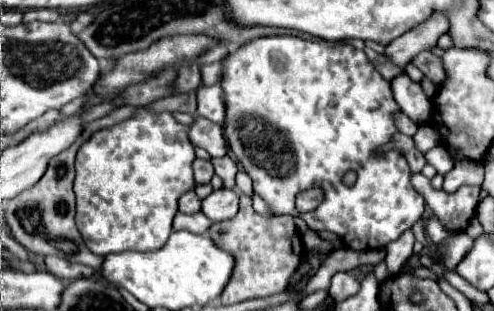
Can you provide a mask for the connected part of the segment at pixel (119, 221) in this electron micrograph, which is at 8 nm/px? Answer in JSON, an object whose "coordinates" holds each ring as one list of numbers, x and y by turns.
{"coordinates":[[137,106,129,120,95,132,81,144,75,156,77,228,95,254,127,250,157,250,169,234,177,214,179,198,195,188,191,164,195,150,189,140,189,126,179,124,173,112,155,112]]}

